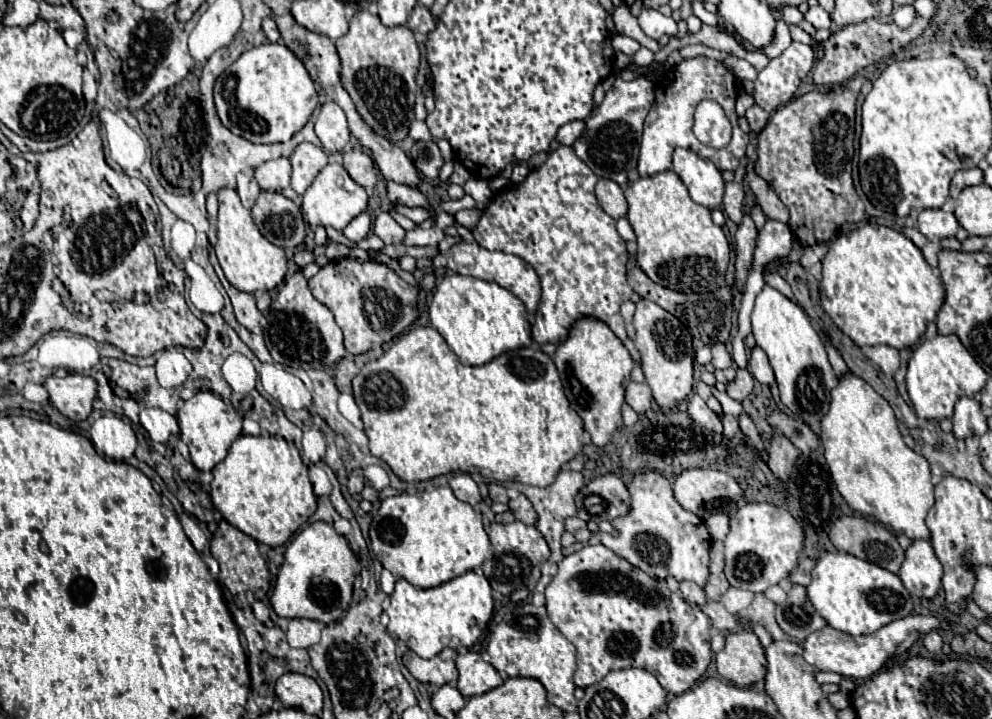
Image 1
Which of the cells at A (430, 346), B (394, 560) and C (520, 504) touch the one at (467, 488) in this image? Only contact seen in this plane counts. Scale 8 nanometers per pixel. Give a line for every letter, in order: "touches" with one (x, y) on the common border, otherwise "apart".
A: touches (462, 472)
B: touches (461, 499)
C: apart

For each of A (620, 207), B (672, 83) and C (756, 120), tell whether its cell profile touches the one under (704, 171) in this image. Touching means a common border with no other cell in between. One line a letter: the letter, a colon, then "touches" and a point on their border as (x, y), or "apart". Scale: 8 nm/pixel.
A: apart
B: touches (695, 153)
C: apart

